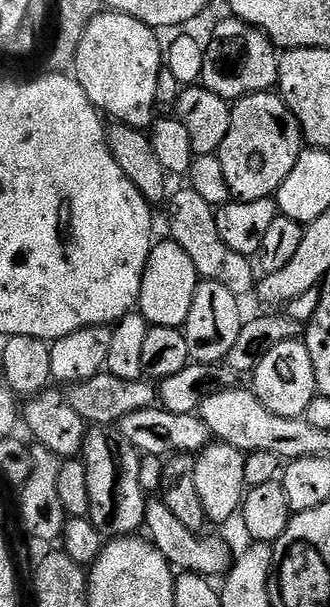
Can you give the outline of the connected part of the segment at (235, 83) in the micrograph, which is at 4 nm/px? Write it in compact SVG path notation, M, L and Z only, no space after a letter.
M236 19L228 20L219 22L213 29L213 38L207 41L203 84L205 88L215 91L215 95L232 103L238 97L264 93L276 86L279 50L269 36L254 25Z

